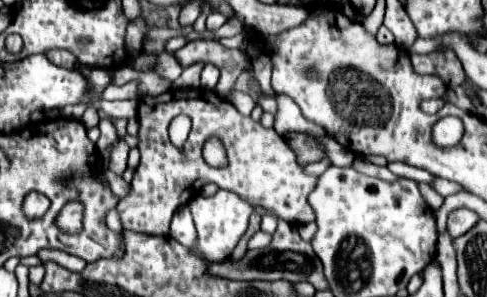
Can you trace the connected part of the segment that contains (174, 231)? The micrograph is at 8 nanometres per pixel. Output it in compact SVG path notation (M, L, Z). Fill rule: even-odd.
M181 207L181 209L173 215L169 235L171 235L173 239L177 239L177 241L179 241L181 245L185 245L185 247L191 247L191 245L193 245L195 225L193 225L193 219L191 219L191 215L189 215L189 207Z

